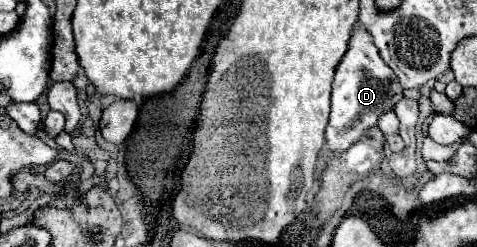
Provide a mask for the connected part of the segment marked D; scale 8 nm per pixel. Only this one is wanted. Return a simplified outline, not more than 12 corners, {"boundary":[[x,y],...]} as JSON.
{"boundary":[[357,26],[337,66],[317,180],[403,88]]}

